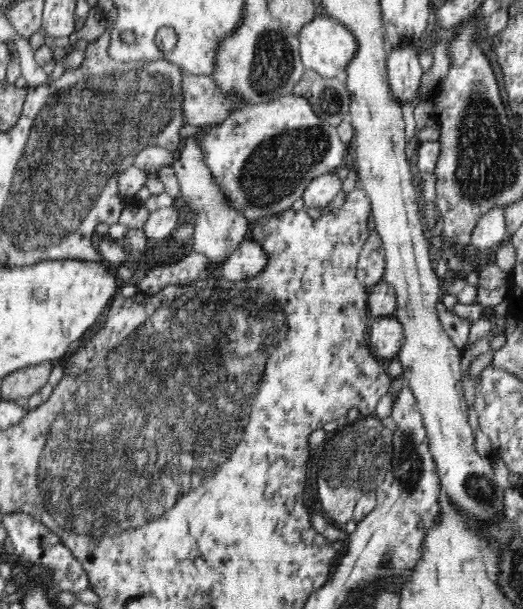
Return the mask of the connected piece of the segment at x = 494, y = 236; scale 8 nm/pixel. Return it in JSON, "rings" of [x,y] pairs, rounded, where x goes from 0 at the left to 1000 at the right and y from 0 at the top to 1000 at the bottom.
{"rings":[[[943,342],[922,353],[899,391],[899,407],[910,414],[958,402],[969,392],[964,342]]]}

